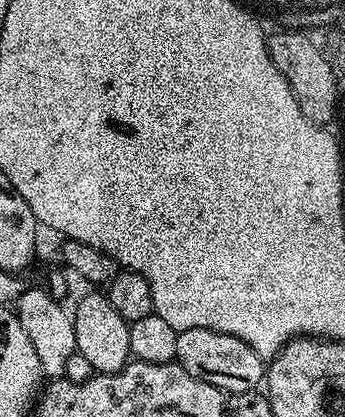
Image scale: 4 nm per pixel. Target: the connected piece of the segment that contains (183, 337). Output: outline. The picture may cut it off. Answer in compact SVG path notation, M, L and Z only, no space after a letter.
M187 329L177 332L175 341L176 362L191 377L199 377L199 381L207 381L207 385L215 385L224 391L235 393L253 393L262 386L267 375L266 360L247 341L239 341L239 337L231 337L227 333L219 333L211 329Z

